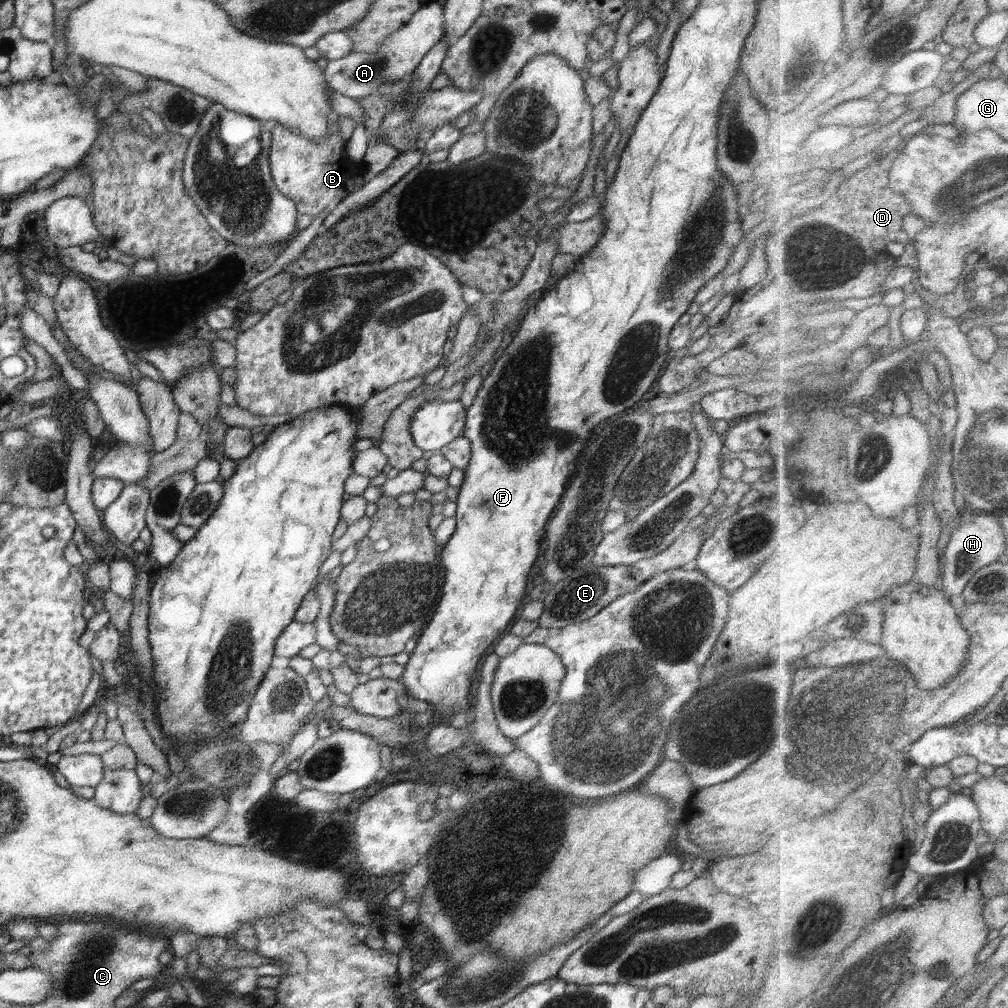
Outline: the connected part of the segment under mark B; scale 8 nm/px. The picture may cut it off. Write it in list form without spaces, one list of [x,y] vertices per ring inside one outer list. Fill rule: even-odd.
[[[338,118],[331,119],[327,134],[321,138],[305,138],[290,130],[288,126],[276,125],[270,142],[270,175],[276,189],[293,201],[298,215],[309,215],[313,220],[324,210],[340,204],[346,196],[355,191],[353,177],[370,175],[369,170],[358,163],[354,164],[347,154],[346,144],[338,135]]]

